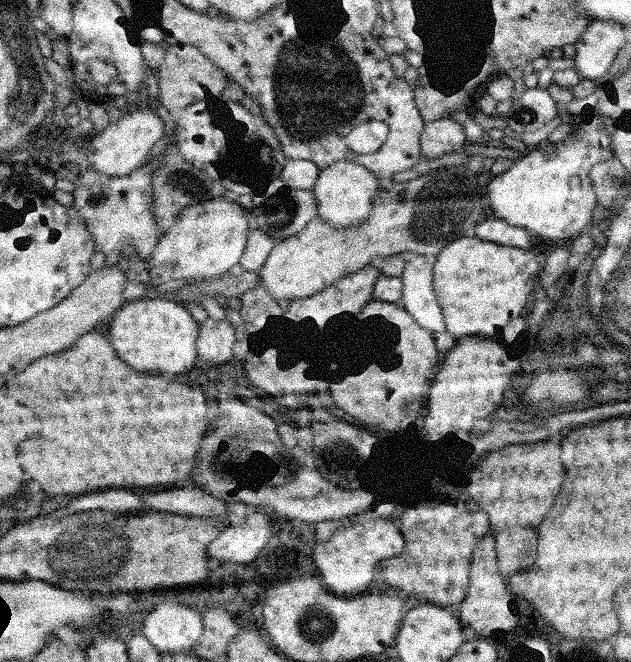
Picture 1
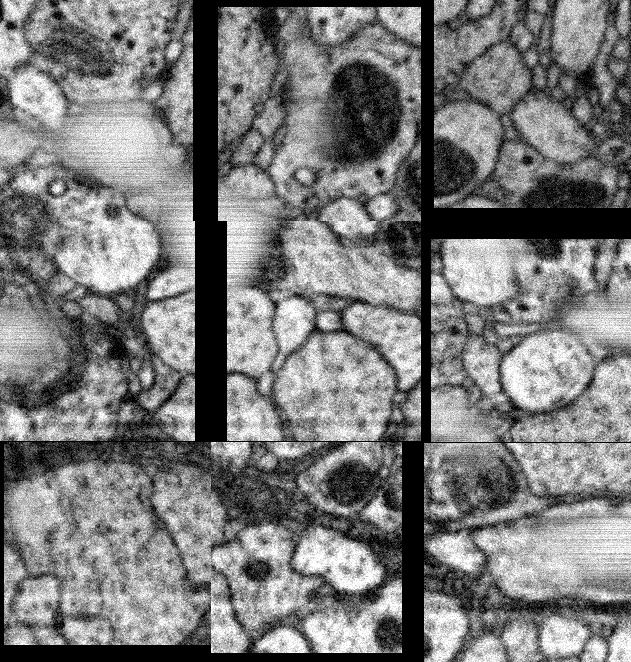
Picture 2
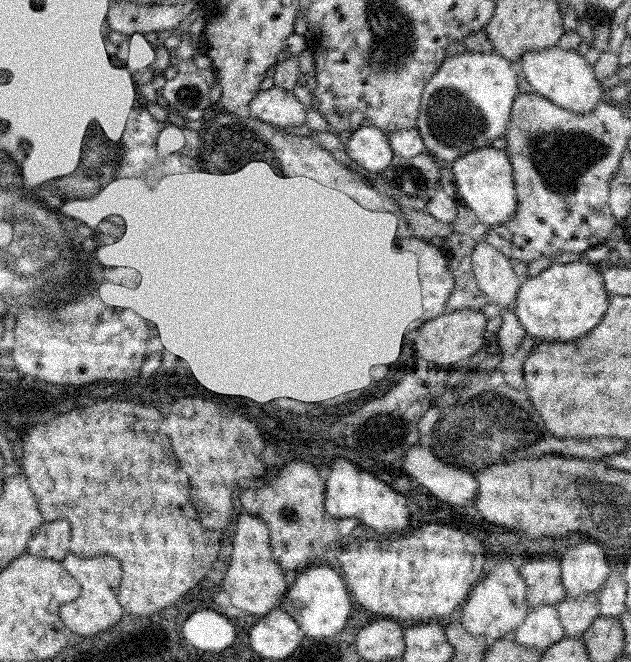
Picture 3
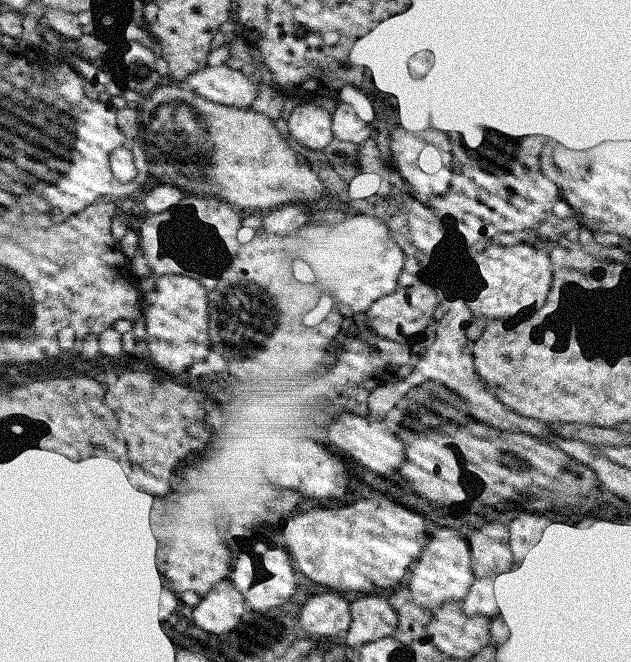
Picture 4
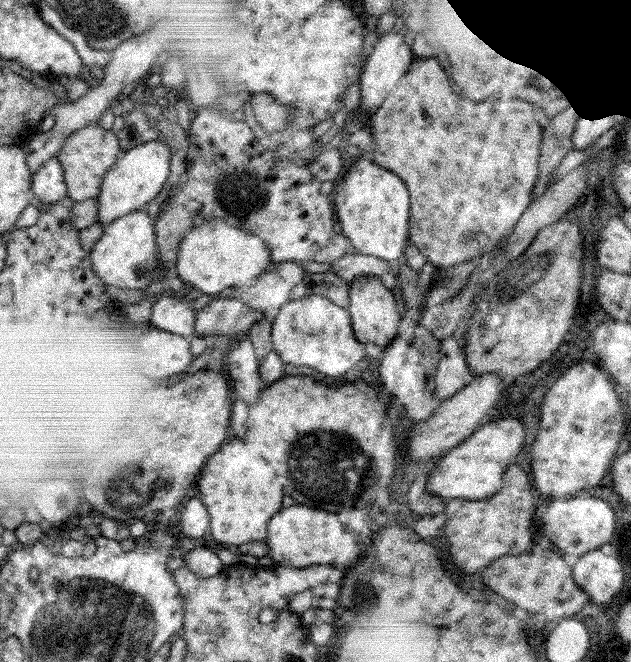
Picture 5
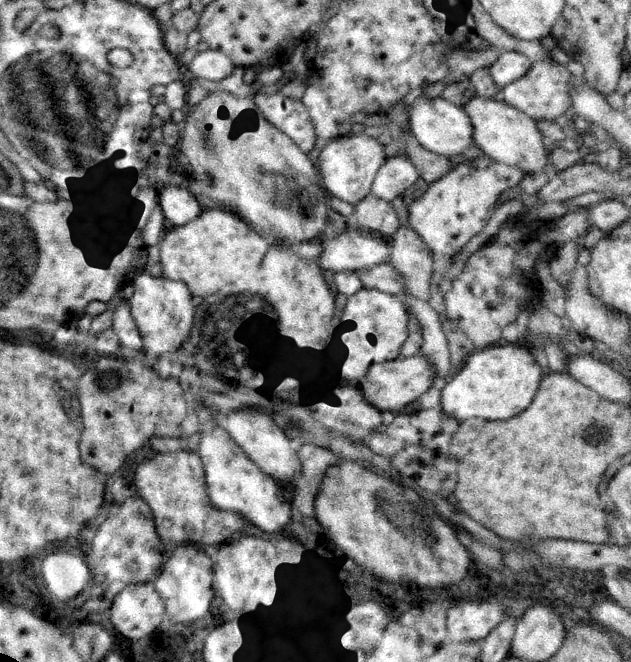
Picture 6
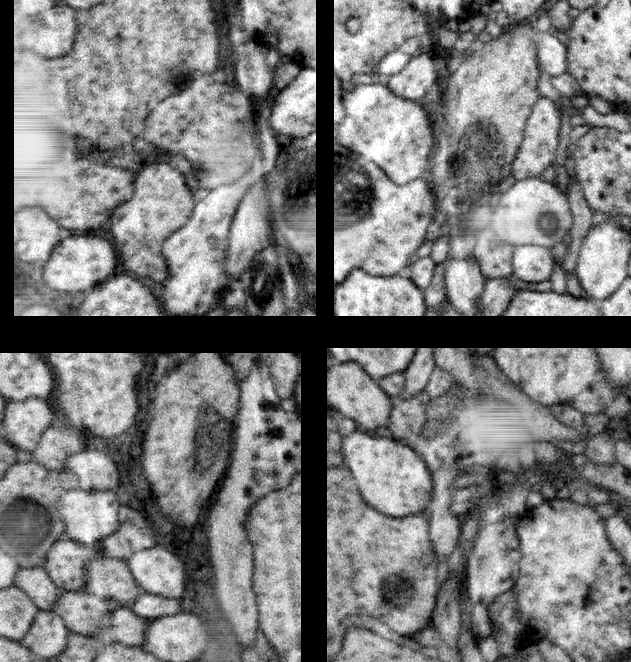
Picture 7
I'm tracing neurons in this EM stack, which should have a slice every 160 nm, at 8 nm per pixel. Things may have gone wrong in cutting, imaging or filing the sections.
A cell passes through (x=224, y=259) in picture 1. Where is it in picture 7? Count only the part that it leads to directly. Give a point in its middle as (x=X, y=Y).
(x=552, y=365)

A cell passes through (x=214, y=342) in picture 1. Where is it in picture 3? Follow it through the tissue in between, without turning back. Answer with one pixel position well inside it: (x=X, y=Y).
(x=494, y=272)

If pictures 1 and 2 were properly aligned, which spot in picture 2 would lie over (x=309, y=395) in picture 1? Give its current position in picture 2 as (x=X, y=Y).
(x=409, y=426)

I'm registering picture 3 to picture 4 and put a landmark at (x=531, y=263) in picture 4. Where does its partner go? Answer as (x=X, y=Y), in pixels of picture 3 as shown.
(x=587, y=279)

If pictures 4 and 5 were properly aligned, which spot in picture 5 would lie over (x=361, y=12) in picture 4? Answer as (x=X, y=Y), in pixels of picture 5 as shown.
(x=78, y=271)

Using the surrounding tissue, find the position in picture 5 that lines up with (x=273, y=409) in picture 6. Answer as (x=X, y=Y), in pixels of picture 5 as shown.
(x=393, y=431)

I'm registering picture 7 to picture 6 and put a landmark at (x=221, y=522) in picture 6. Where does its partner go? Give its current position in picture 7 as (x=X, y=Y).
(x=141, y=266)

